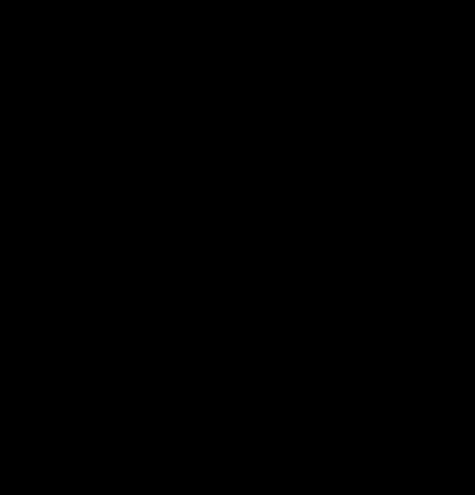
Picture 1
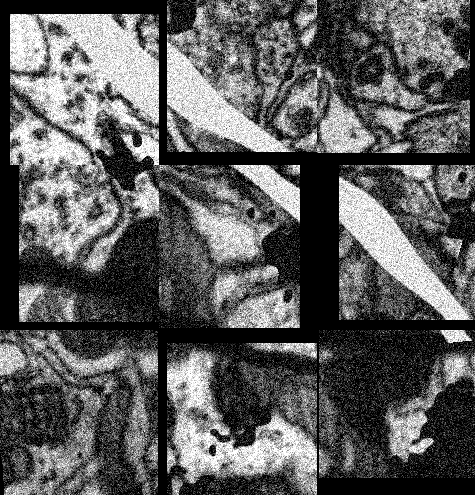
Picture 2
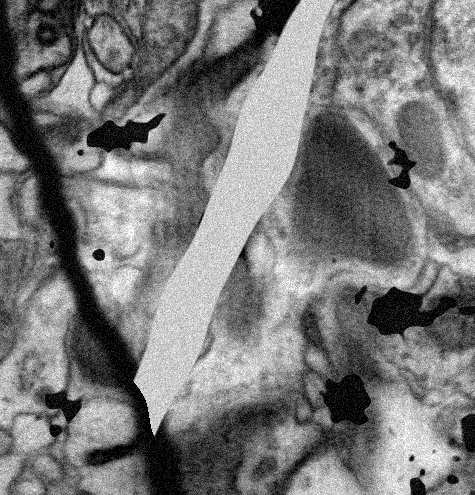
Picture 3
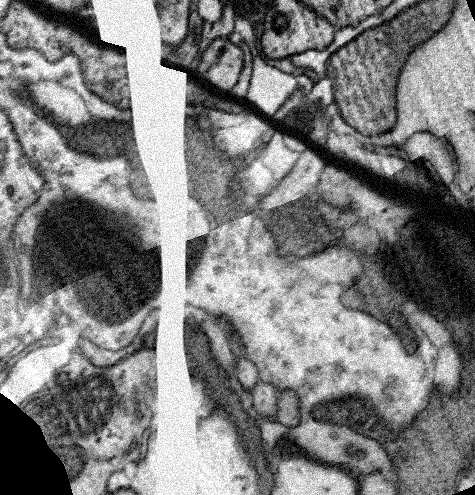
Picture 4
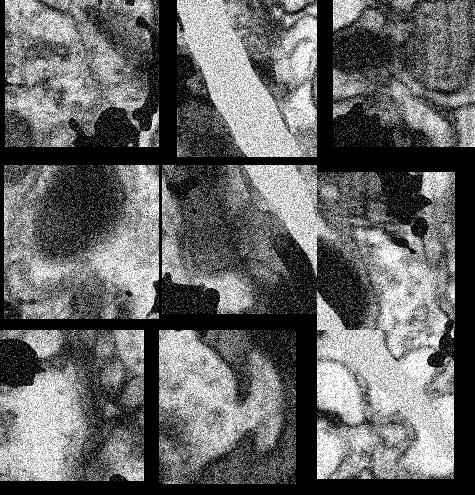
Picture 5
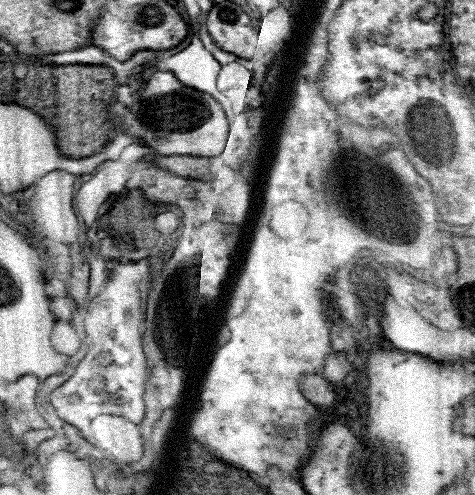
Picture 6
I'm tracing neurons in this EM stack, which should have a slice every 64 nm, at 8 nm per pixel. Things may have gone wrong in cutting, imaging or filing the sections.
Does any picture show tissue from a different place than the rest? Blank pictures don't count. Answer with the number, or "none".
none

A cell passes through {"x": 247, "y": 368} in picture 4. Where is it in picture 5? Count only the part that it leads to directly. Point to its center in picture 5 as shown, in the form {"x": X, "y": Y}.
{"x": 105, "y": 349}

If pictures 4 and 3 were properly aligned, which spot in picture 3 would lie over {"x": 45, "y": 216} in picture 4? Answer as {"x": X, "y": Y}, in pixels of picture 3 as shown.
{"x": 347, "y": 134}

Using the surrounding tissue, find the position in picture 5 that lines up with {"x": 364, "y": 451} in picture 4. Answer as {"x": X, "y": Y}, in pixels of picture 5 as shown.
{"x": 171, "y": 464}

